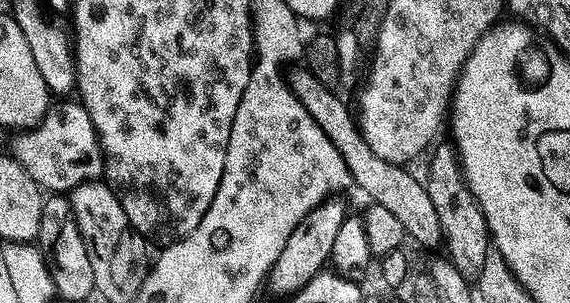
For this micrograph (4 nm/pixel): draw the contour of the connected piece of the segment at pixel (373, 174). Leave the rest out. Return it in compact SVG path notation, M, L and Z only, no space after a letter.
M298 66L294 69L296 70L293 73L291 71L288 76L293 94L304 104L308 114L316 120L340 152L353 185L358 185L371 198L369 201L373 205L388 208L388 212L392 212L392 216L396 216L396 220L404 224L407 235L411 239L415 238L424 249L441 251L445 243L445 232L423 179L412 176L405 167L389 165L380 160L365 142L353 111L351 114L345 102L334 94L335 91L320 82L307 67Z

